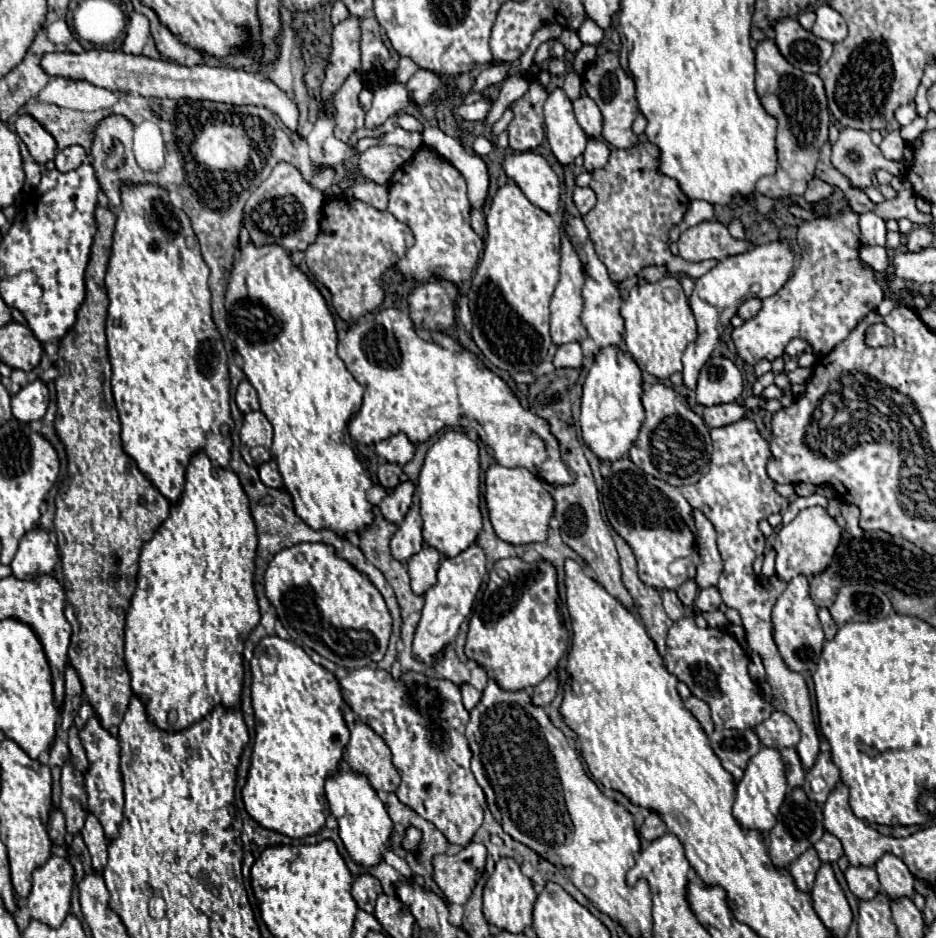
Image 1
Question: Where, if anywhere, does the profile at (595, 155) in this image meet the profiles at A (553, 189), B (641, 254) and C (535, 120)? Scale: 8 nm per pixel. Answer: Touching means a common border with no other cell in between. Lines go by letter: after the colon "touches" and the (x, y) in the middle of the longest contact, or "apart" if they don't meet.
A: apart
B: touches (606, 162)
C: apart

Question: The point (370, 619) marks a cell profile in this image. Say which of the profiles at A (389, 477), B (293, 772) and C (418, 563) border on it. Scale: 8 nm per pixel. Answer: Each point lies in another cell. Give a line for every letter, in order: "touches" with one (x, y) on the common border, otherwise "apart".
A: apart
B: touches (300, 646)
C: apart

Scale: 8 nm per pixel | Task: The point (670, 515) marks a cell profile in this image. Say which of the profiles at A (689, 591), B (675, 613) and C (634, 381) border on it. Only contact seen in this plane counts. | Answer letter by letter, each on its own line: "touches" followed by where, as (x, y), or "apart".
A: touches (683, 582)
B: touches (668, 588)
C: touches (619, 458)

